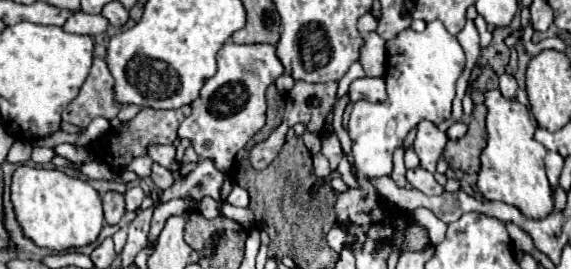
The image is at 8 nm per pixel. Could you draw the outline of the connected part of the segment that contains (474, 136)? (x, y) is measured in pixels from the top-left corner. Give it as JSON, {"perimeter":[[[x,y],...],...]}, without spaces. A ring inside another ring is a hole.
{"perimeter":[[[476,105],[474,113],[468,121],[468,133],[462,139],[448,141],[444,149],[444,159],[448,165],[456,171],[478,171],[480,167],[480,153],[486,147],[486,129],[484,129],[484,119],[486,119],[486,107]],[[474,161],[478,161],[478,167],[474,169]]]}

